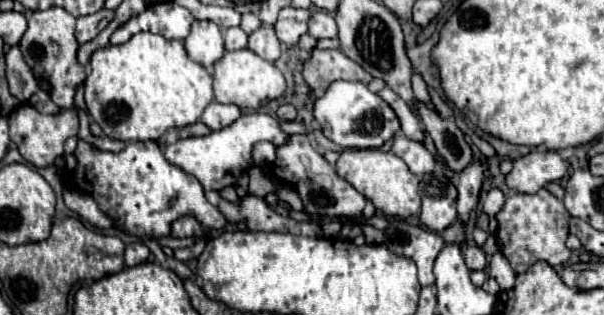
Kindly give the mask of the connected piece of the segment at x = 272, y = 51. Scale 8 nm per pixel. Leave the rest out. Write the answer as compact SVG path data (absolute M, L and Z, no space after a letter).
M261 25L255 33L251 33L247 47L267 61L277 61L281 55L281 45L271 25Z

